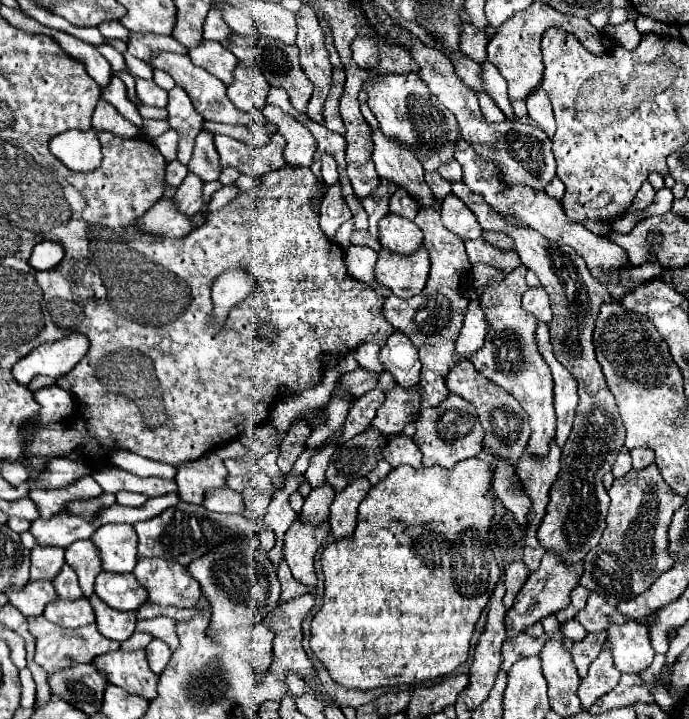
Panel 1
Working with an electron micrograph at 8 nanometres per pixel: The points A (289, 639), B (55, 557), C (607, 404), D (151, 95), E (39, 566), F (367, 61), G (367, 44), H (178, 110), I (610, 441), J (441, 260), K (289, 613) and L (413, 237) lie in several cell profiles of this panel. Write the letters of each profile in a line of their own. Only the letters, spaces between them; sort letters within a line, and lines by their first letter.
A K
B E
C I
D
F G
H
J
L

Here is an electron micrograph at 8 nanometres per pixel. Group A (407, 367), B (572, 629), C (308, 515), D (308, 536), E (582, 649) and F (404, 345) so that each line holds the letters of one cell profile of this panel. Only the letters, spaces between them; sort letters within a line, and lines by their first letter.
A F
B
C
D
E

